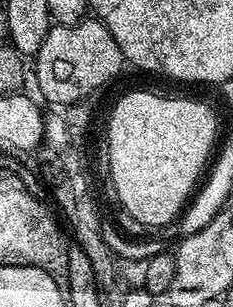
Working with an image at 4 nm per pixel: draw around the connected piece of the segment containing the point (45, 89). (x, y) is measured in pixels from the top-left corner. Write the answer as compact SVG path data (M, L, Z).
M90 16L71 26L51 25L33 62L32 78L38 81L39 92L48 101L64 108L73 107L86 100L93 90L98 90L105 82L112 81L117 76L118 69L124 66L120 48L116 40L112 40L112 32L108 32L103 22Z

